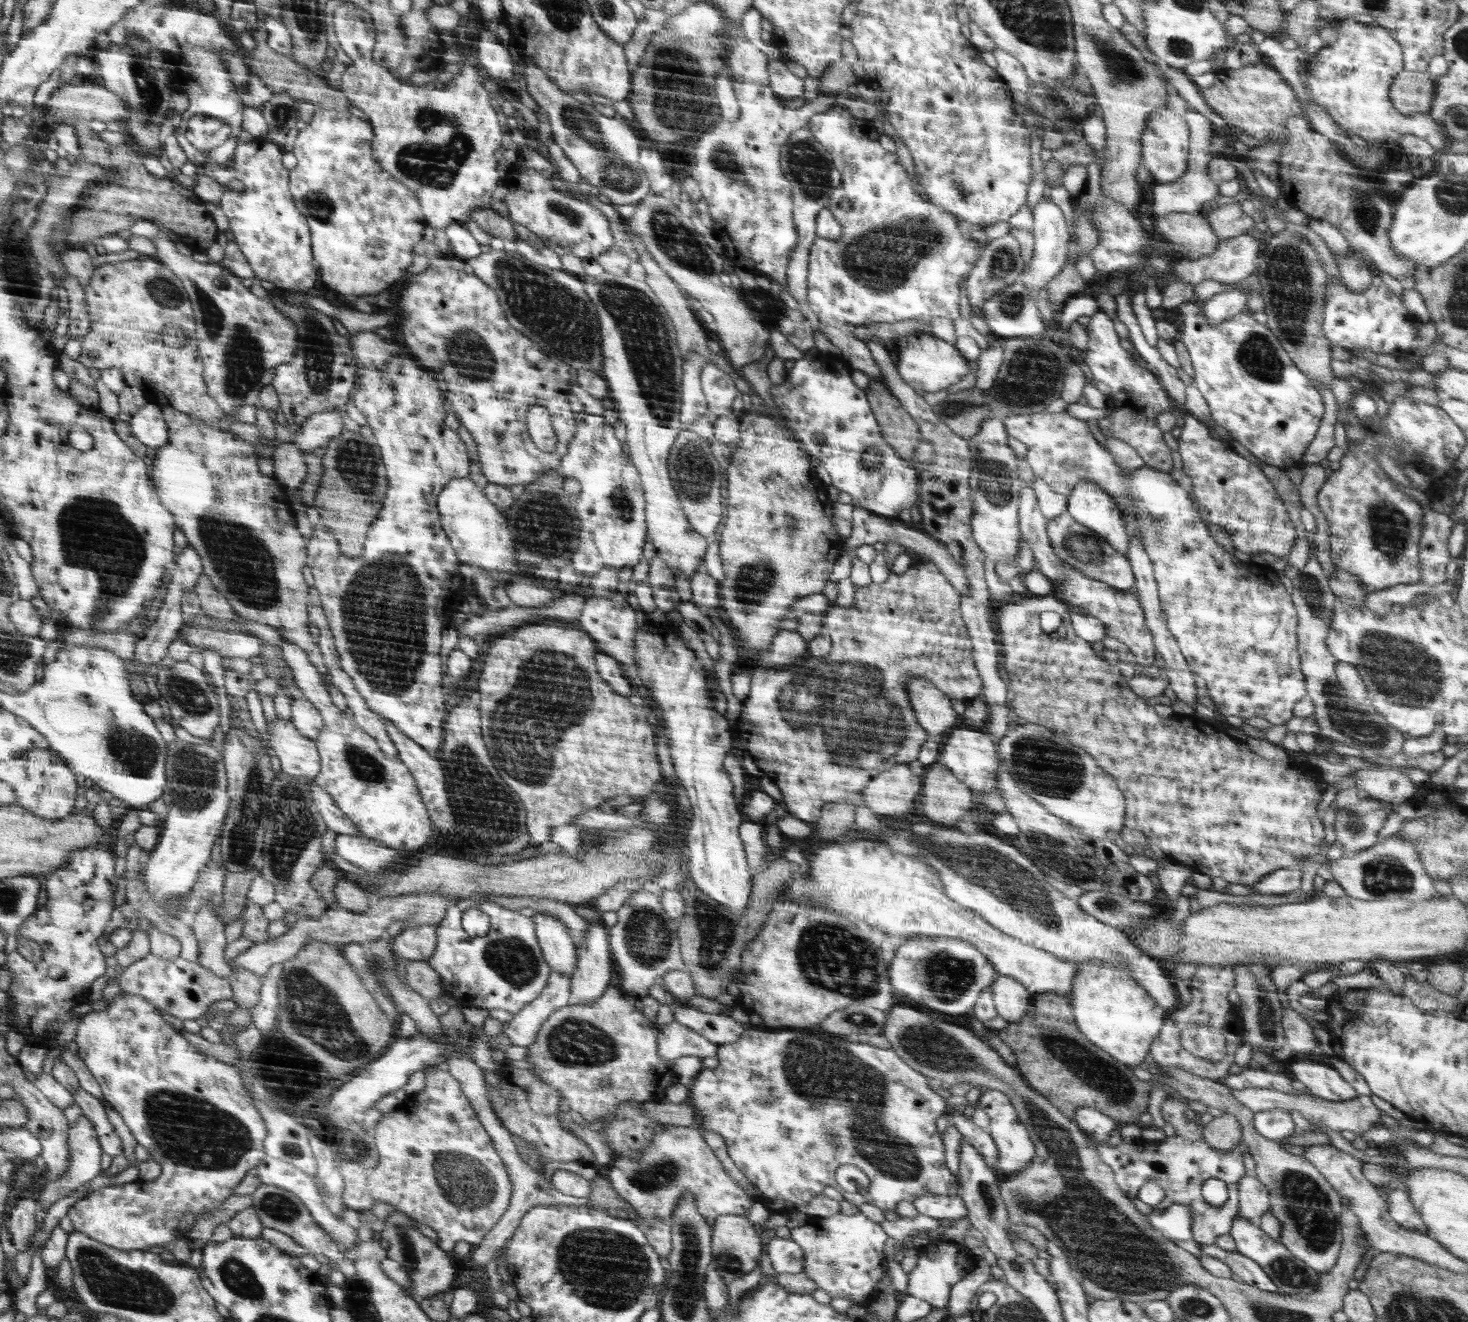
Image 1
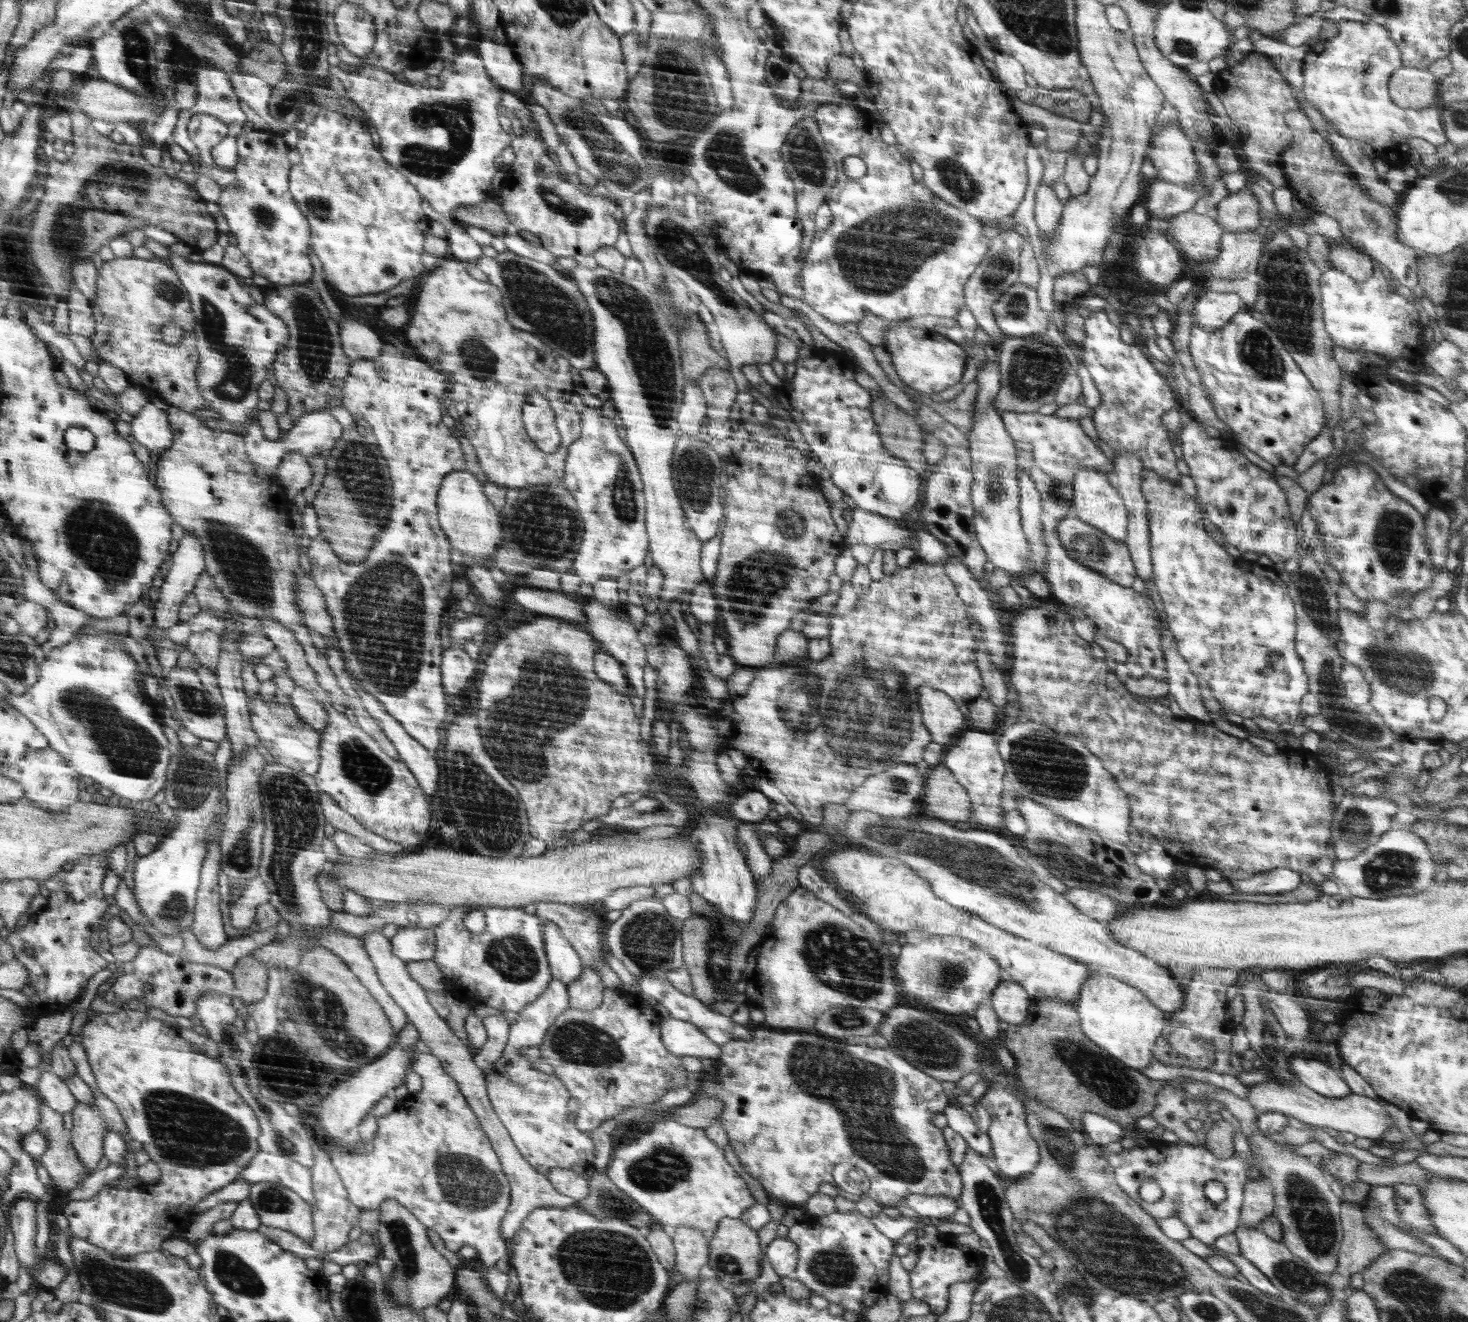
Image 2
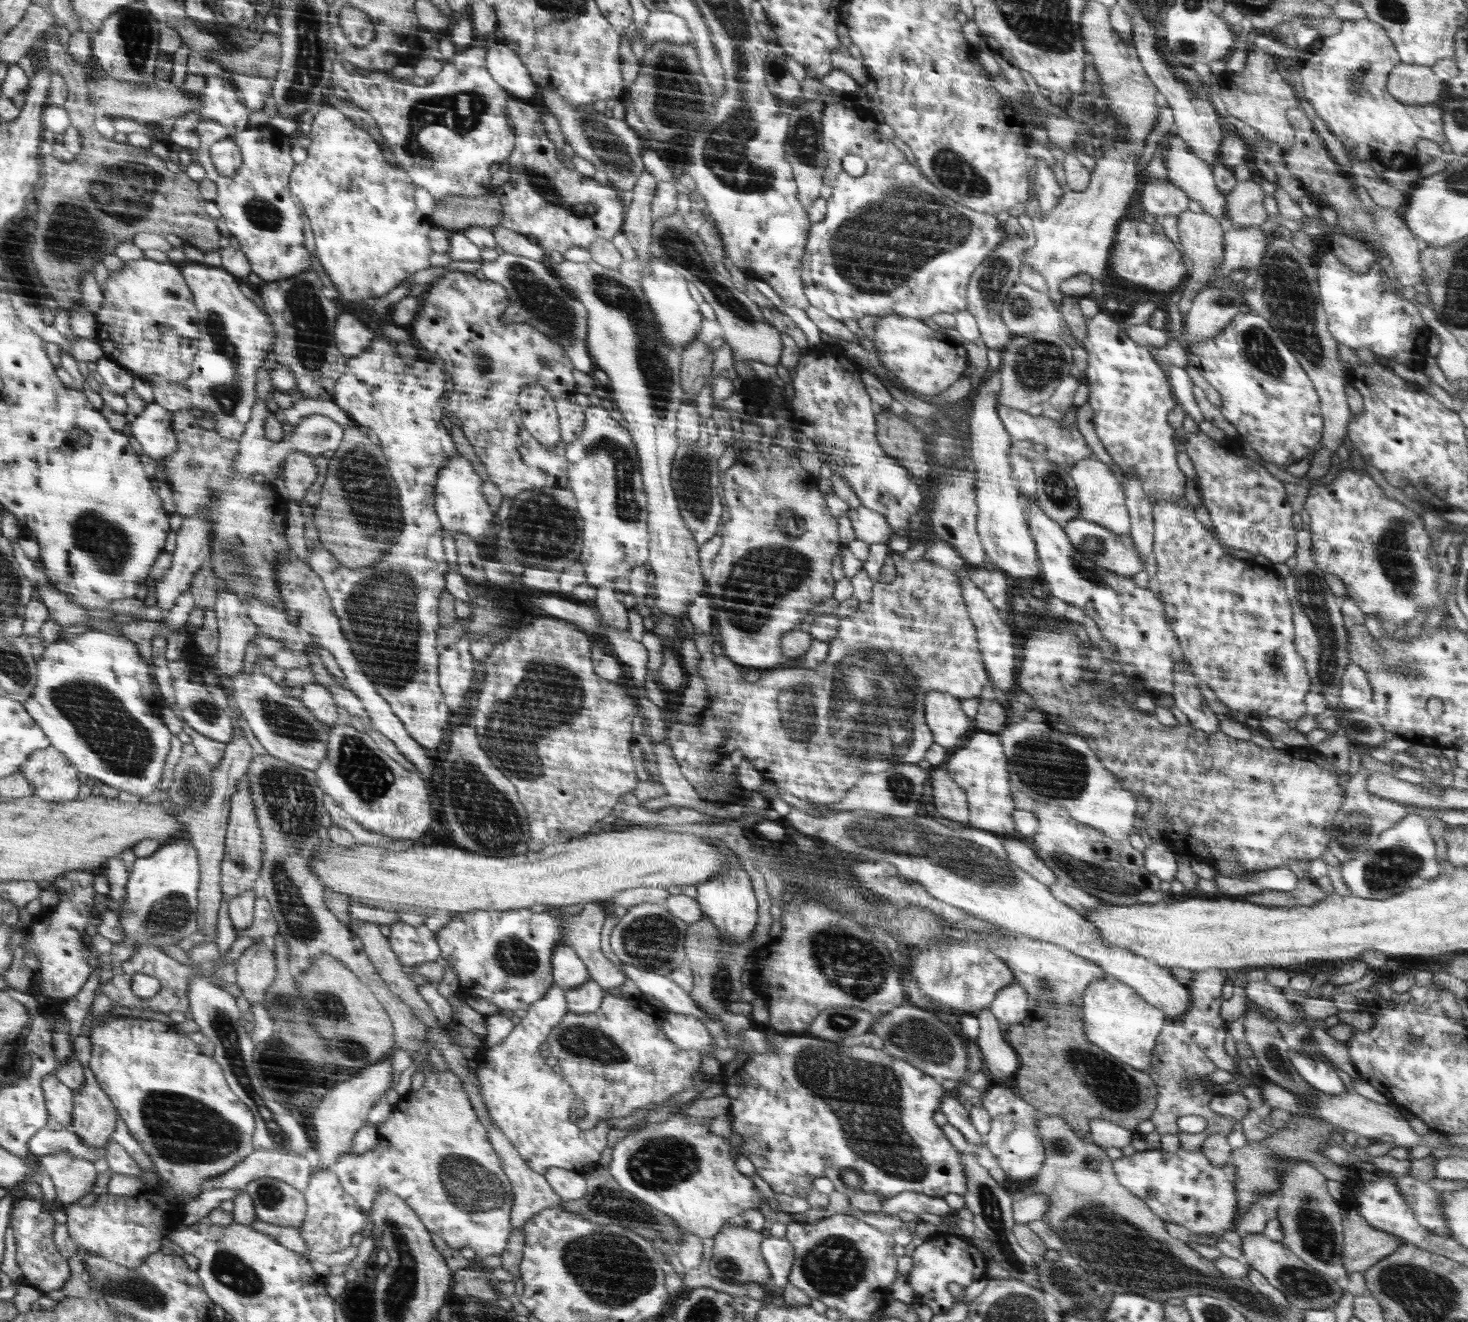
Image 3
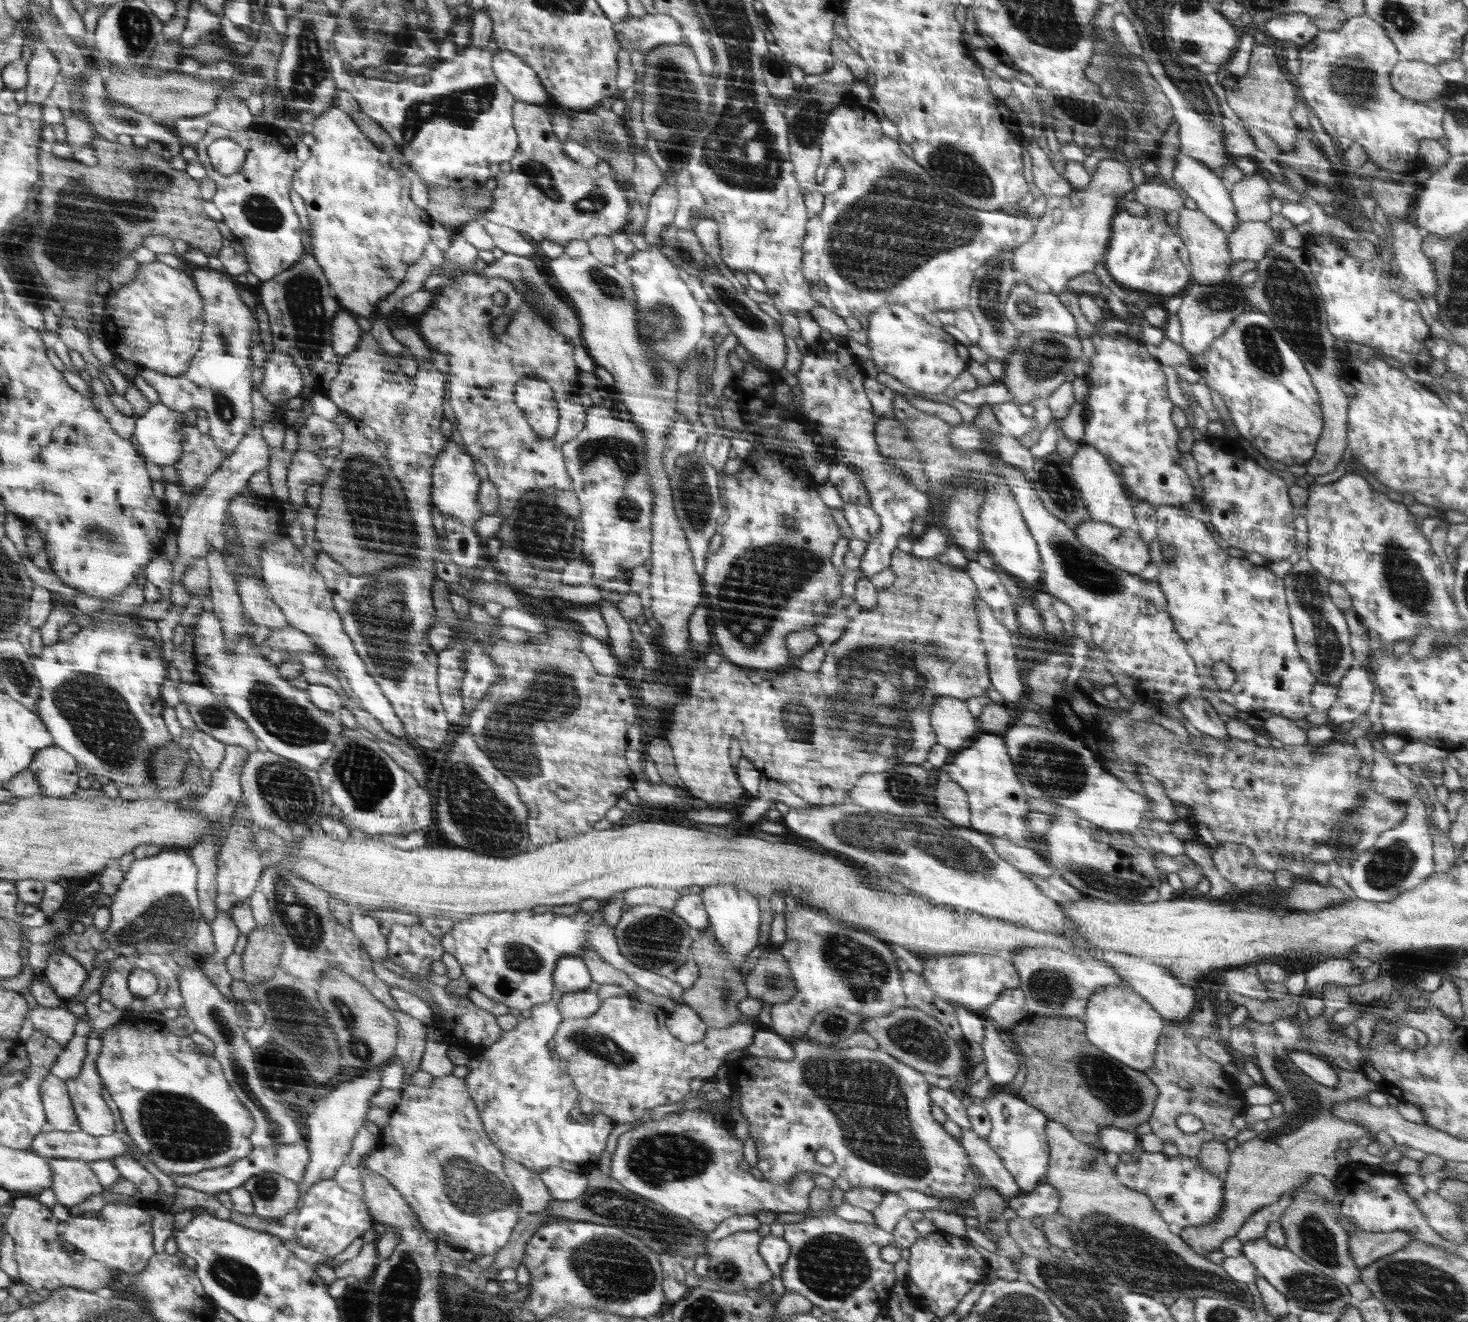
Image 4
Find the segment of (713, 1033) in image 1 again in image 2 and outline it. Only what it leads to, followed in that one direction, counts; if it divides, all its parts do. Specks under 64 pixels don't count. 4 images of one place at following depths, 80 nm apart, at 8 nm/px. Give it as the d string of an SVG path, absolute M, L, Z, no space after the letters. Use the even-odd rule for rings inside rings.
M645 974L644 976L639 976L636 980L640 988L640 994L646 993L652 996L654 1000L657 1000L657 1002L668 1009L670 1017L694 1023L694 1026L700 1027L710 1039L713 1039L720 1046L730 1041L751 1039L751 1026L736 1024L730 1017L712 1011L696 996L692 997L680 992L674 985L668 982L665 975L652 976L651 974Z

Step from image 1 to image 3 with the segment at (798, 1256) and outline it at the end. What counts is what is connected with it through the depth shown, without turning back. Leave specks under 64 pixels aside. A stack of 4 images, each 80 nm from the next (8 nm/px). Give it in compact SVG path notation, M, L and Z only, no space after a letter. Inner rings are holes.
M771 1236L761 1243L761 1254L769 1263L770 1271L773 1272L770 1290L776 1295L789 1283L788 1275L794 1261L794 1248L785 1237Z

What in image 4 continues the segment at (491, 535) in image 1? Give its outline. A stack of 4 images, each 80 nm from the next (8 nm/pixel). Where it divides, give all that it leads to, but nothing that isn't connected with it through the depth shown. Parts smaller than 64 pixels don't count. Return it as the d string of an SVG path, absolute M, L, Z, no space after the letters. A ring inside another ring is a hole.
M447 442L443 452L439 454L433 469L433 501L434 506L444 516L453 516L464 526L474 526L478 518L483 516L478 502L479 489L481 488L480 477L474 470L474 459L466 450L454 442Z

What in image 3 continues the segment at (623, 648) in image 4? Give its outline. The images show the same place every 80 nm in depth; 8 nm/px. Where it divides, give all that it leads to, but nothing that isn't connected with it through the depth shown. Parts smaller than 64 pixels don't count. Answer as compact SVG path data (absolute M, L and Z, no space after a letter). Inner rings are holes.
M606 582L598 588L596 600L594 600L597 612L602 624L610 625L617 631L628 631L628 609L624 607L624 603L616 599L616 592L613 582Z

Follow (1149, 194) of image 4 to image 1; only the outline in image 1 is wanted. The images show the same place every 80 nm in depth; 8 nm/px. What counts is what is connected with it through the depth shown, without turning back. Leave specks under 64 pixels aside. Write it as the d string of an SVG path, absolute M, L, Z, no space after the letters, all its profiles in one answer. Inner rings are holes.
M1191 107L1184 115L1189 128L1189 151L1186 172L1171 183L1157 183L1153 189L1153 209L1157 216L1171 212L1199 213L1205 202L1219 196L1219 187L1209 179L1207 166L1213 159L1209 153L1209 144L1214 135L1213 124L1204 114Z

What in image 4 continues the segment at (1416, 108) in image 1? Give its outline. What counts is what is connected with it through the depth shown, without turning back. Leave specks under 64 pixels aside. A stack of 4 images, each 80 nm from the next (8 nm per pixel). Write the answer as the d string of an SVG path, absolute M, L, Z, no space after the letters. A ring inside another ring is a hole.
M1399 60L1390 73L1395 92L1420 102L1438 99L1447 83L1435 65L1418 60Z

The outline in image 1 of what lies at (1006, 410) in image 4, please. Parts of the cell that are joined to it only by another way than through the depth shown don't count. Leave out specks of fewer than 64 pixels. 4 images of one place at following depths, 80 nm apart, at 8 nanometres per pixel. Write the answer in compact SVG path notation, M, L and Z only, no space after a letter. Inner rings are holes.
M1042 411L1034 414L1026 415L1014 415L1003 419L1003 423L1007 434L1020 440L1026 444L1028 450L1025 458L1029 467L1033 470L1035 476L1040 477L1054 492L1063 494L1064 496L1070 496L1072 489L1081 481L1089 480L1095 482L1100 488L1103 488L1119 506L1122 513L1123 523L1126 525L1128 534L1136 534L1139 541L1144 546L1146 554L1150 557L1153 564L1153 573L1155 581L1157 582L1157 591L1161 602L1164 618L1166 619L1168 630L1172 633L1172 636L1177 640L1178 648L1184 655L1189 669L1205 680L1208 696L1214 701L1216 709L1219 710L1224 716L1240 716L1240 718L1252 718L1259 716L1265 718L1270 725L1280 726L1288 722L1295 716L1293 713L1294 705L1304 698L1307 694L1305 676L1301 671L1301 658L1297 649L1297 624L1299 618L1297 617L1297 610L1291 599L1291 594L1286 592L1284 585L1280 583L1280 575L1271 569L1269 565L1263 565L1258 562L1244 562L1240 561L1237 557L1234 557L1233 553L1224 550L1205 528L1207 518L1204 516L1203 511L1197 506L1192 498L1192 495L1182 488L1169 473L1163 473L1162 471L1154 470L1153 468L1144 465L1142 468L1136 469L1125 477L1125 472L1120 468L1113 459L1113 456L1109 453L1109 450L1098 443L1098 440L1090 432L1090 428L1086 421L1080 420L1068 413L1068 411L1050 413L1048 411Z

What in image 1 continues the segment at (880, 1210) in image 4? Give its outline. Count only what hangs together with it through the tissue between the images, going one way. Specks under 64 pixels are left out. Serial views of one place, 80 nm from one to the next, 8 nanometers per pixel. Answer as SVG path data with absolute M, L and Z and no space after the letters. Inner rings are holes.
M924 1195L914 1199L913 1206L919 1214L932 1219L962 1219L967 1210L960 1196Z

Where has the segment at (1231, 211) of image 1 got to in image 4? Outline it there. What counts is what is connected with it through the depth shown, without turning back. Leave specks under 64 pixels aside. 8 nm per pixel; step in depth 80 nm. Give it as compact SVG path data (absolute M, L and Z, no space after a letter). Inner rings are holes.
M1259 171L1252 176L1244 177L1242 180L1229 185L1230 196L1234 203L1235 215L1237 222L1246 222L1251 220L1252 222L1267 222L1273 216L1270 211L1269 202L1274 198L1272 191L1269 189L1270 176L1266 172Z

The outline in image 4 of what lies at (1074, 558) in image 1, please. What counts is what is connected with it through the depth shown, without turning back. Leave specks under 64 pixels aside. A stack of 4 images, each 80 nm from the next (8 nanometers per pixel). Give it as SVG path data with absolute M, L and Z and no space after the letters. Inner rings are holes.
M1086 519L1074 526L1074 533L1080 541L1081 546L1089 548L1094 554L1101 556L1108 564L1138 575L1151 562L1148 553L1149 544L1141 540L1140 533L1129 529L1118 529L1107 522Z

